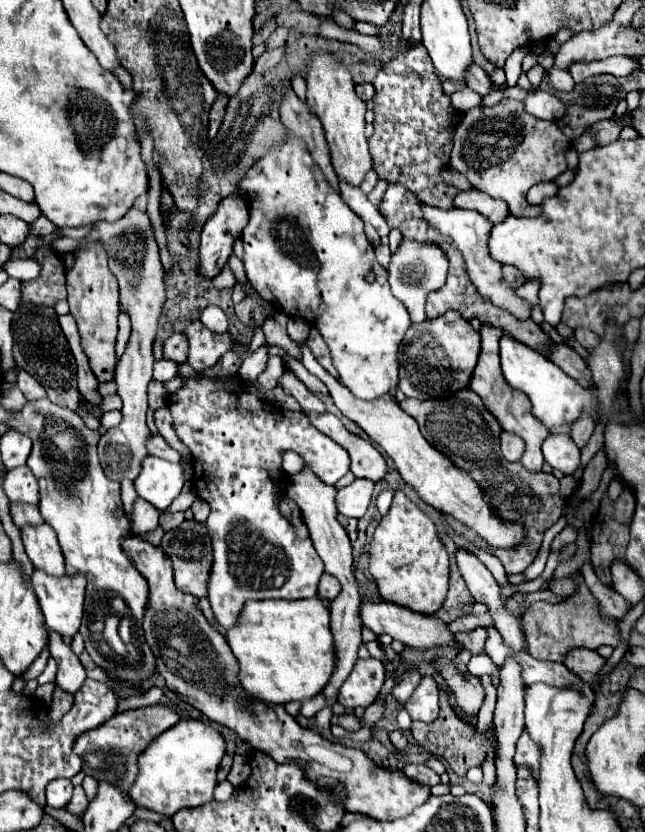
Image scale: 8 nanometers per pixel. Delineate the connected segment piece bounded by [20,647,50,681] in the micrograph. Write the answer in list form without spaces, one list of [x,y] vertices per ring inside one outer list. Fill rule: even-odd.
[[[45,647],[40,656],[30,666],[30,669],[28,669],[28,671],[26,671],[24,675],[21,675],[20,678],[24,679],[25,681],[28,681],[30,679],[36,679],[44,671],[49,656],[49,648]],[[44,657],[46,657],[46,659],[44,659]]]

